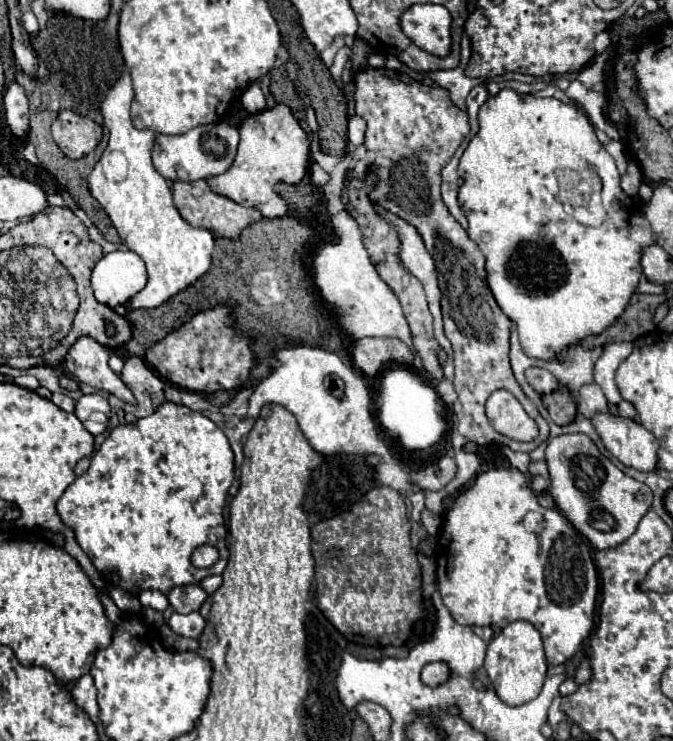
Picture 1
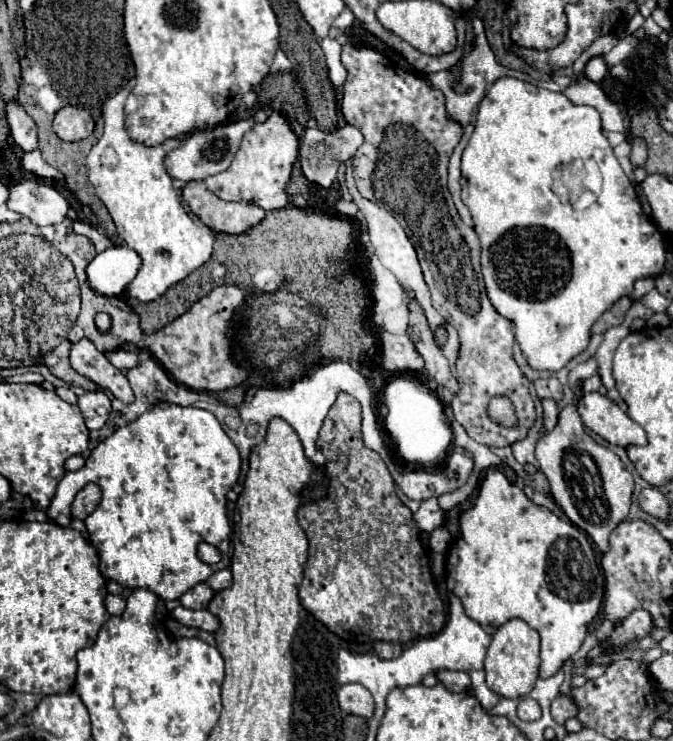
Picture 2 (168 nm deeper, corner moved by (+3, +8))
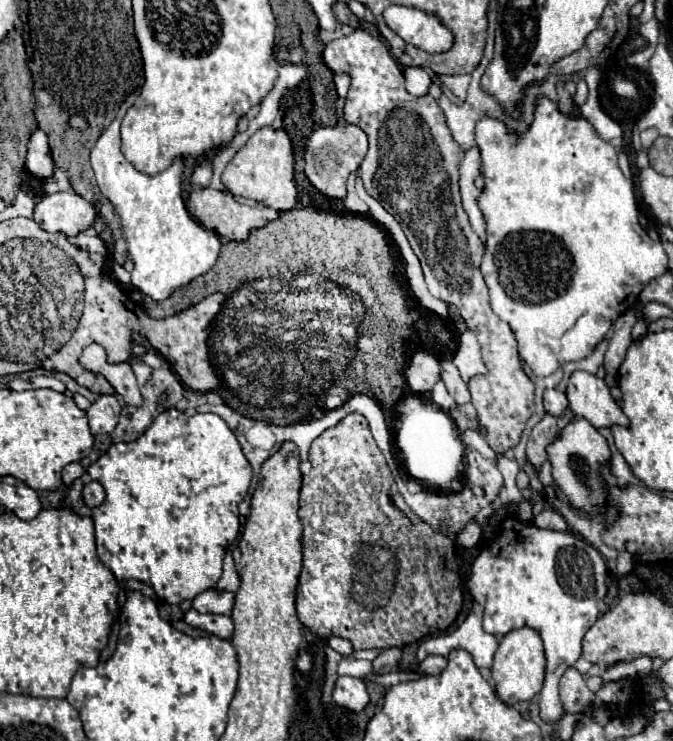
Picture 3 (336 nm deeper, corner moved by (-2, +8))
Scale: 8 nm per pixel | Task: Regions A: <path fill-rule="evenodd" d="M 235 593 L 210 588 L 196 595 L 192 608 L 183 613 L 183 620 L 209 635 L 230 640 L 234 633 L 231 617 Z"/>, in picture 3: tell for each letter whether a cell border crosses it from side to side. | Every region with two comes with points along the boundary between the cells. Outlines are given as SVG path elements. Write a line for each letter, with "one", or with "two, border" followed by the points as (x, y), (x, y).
A: two, border (192, 608), (200, 612), (230, 615)

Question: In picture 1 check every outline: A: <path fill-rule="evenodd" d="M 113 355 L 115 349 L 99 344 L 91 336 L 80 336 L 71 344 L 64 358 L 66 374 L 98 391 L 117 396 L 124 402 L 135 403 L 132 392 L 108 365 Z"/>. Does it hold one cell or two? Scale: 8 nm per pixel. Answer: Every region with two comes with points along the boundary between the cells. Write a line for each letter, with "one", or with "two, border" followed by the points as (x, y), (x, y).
A: one

